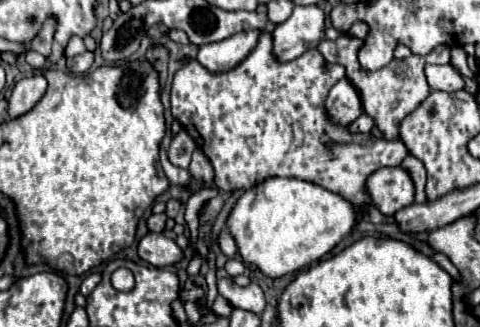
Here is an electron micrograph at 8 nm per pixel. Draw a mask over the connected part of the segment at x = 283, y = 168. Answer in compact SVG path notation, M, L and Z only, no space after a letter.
M263 31L257 47L227 73L211 73L195 59L183 65L173 77L171 113L211 161L215 169L215 185L219 189L239 191L251 189L269 177L295 177L341 195L353 203L357 215L361 215L371 203L365 187L369 175L381 167L401 165L409 151L401 139L387 141L367 133L351 133L349 127L337 125L329 119L325 113L325 99L329 89L343 77L345 67L333 65L331 69L325 69L317 49L309 49L293 61L277 63L273 55L273 35Z

